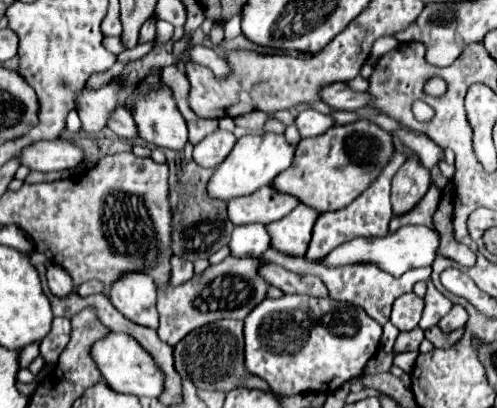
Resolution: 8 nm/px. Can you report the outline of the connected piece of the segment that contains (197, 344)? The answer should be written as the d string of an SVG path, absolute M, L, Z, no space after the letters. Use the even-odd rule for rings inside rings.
M218 320L190 332L174 348L174 368L182 378L190 378L200 390L234 390L234 388L256 388L272 392L272 388L256 374L250 374L244 366L244 336L240 320Z

